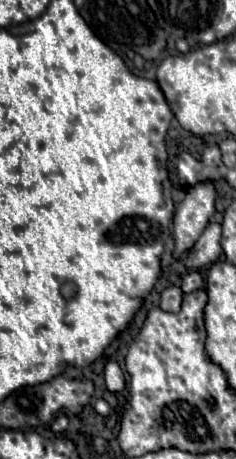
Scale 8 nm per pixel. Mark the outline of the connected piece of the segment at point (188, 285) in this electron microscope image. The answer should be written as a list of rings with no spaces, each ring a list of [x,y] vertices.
[[[196,270],[189,271],[182,280],[181,289],[188,294],[204,287],[205,283],[200,273]]]

